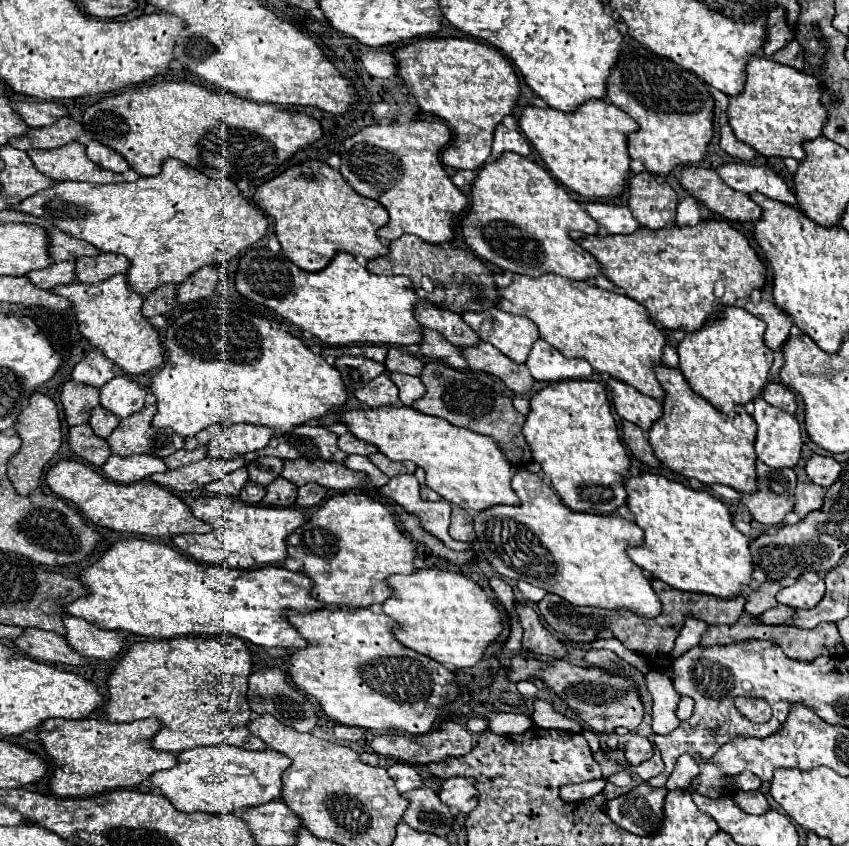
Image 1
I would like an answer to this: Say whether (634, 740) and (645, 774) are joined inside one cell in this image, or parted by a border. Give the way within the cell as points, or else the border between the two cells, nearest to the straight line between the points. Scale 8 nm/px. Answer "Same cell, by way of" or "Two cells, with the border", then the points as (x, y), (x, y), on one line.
Two cells, with the border (631, 769), (633, 767), (639, 766), (640, 764), (643, 764), (645, 761), (650, 760), (650, 758), (652, 758), (652, 756), (654, 755), (655, 748)

